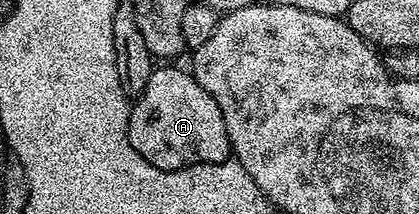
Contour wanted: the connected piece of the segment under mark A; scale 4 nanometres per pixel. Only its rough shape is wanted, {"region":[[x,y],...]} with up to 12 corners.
{"region":[[153,68],[128,138],[159,169],[227,161],[226,119],[191,72]]}

